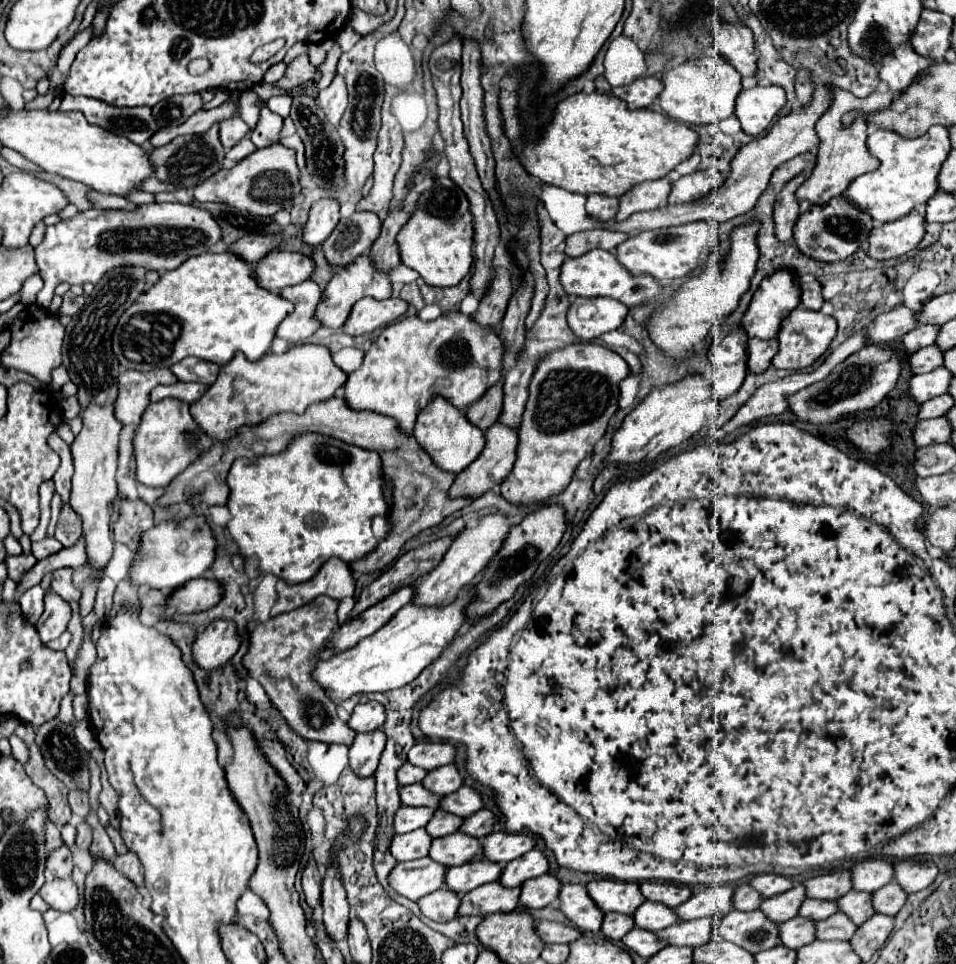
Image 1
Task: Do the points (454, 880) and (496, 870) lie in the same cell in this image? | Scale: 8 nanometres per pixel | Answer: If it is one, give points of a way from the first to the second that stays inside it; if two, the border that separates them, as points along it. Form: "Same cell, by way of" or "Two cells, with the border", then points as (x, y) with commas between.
Same cell, by way of (463, 887)

